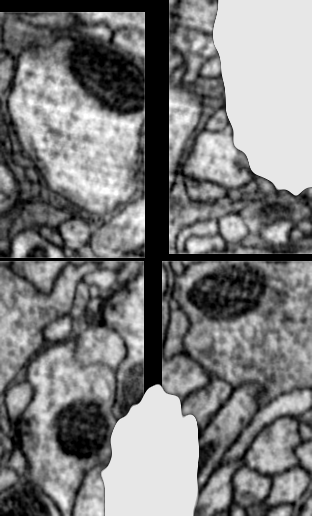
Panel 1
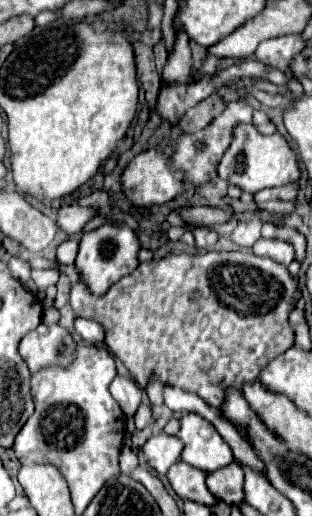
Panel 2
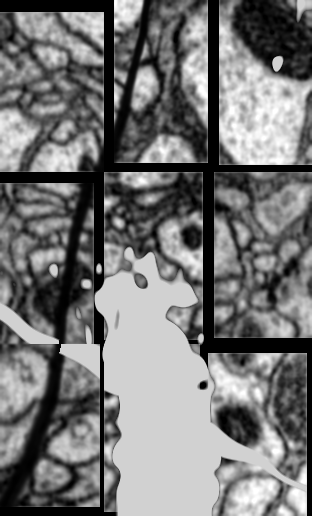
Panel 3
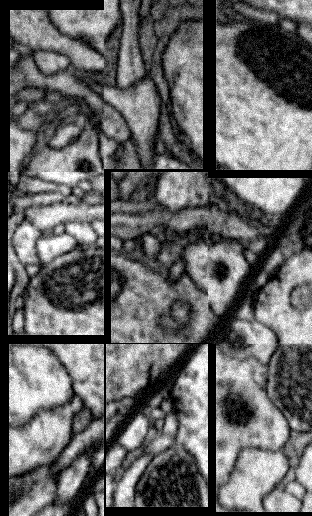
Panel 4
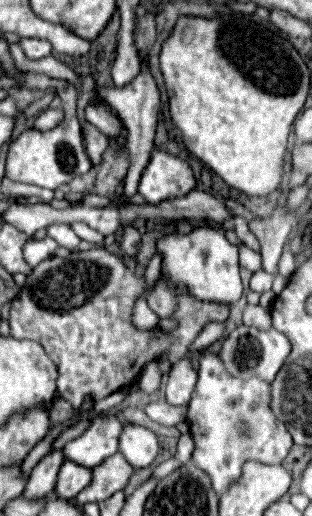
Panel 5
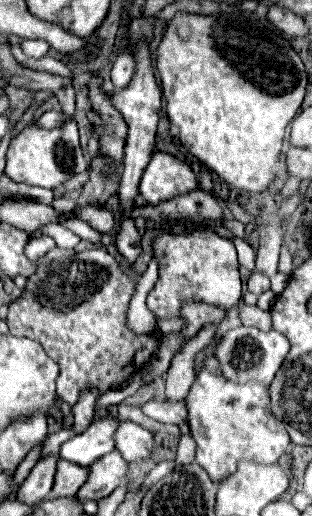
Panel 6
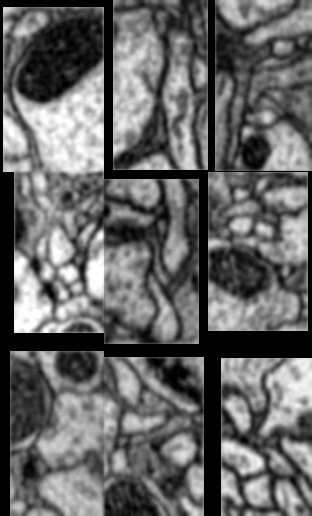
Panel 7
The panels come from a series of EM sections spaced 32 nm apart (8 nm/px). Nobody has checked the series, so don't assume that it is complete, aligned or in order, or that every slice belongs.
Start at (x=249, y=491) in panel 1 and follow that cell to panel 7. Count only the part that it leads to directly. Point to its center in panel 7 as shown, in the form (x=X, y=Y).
(x=257, y=491)

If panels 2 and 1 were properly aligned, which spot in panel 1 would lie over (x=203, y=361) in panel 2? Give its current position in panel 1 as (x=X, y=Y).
(x=270, y=364)

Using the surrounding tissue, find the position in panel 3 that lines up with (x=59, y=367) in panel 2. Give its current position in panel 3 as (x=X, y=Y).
(x=244, y=367)

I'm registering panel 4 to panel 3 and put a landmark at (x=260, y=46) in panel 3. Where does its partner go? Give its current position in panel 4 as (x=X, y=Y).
(x=273, y=79)

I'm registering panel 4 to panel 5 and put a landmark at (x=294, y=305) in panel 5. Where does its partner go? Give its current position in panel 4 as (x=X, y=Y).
(x=278, y=299)

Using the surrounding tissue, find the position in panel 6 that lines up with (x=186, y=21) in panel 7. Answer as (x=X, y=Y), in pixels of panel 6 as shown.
(x=133, y=24)

